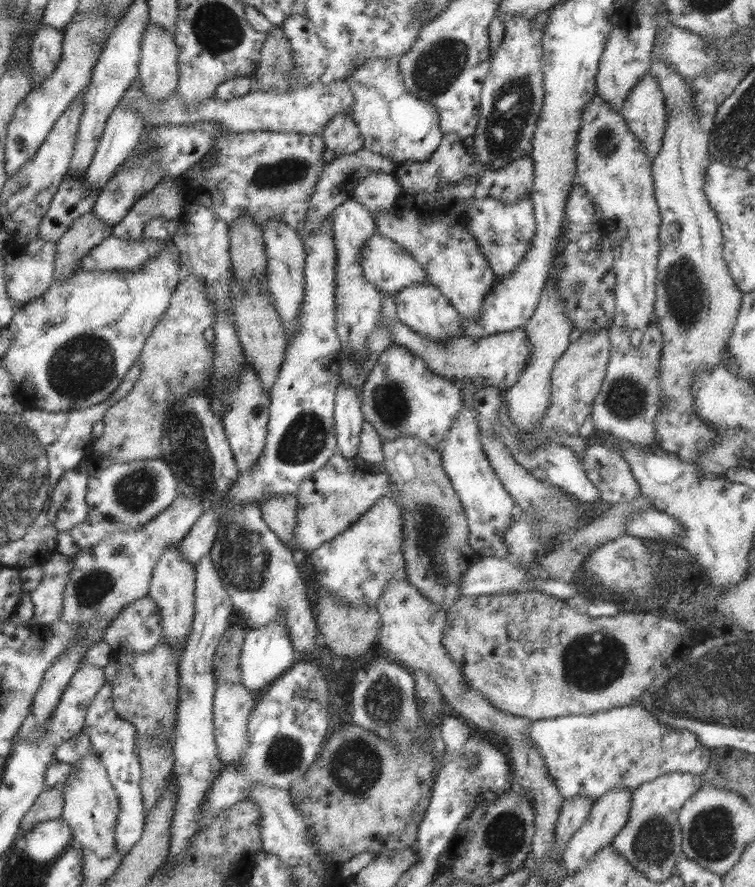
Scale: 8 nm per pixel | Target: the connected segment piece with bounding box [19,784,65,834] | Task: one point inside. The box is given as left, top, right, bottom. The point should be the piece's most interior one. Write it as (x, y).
(48, 805)

